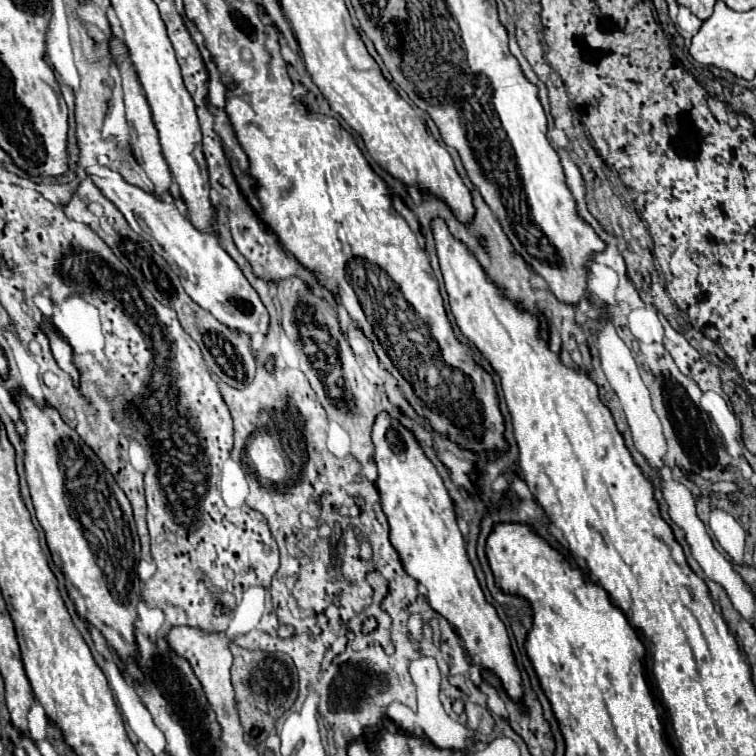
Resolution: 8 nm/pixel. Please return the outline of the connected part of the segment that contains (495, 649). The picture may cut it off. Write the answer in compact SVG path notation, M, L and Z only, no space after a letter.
M381 413L373 425L373 445L375 465L379 471L377 491L381 495L381 507L389 519L389 537L405 571L427 589L429 605L455 627L471 663L493 673L501 681L507 697L513 703L521 703L525 691L507 629L495 607L483 595L457 527L453 501L437 469L423 455L413 435L385 413Z

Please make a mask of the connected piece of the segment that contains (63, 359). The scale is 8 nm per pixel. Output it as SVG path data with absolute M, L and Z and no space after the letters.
M45 319L45 323L41 325L41 331L49 337L51 353L53 353L53 357L55 357L57 365L71 375L71 379L73 379L75 385L79 385L79 369L77 369L75 363L73 363L73 347L53 329L53 323L51 323L49 319Z

